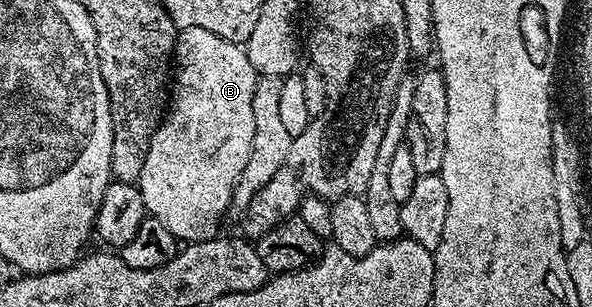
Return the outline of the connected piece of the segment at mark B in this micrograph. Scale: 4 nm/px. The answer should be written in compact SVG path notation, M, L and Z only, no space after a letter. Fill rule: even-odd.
M185 28L179 30L175 39L175 53L173 55L173 89L169 94L169 105L163 116L163 123L157 128L153 140L149 144L149 156L145 156L145 168L141 168L141 176L138 180L138 188L141 196L145 200L145 208L150 217L161 220L169 232L179 239L180 243L190 244L193 242L204 242L216 237L220 233L219 221L223 218L223 213L231 206L231 197L235 194L235 186L240 185L243 169L249 160L249 152L253 148L253 136L255 135L255 121L253 120L253 92L257 81L257 73L247 59L247 51L238 42L230 42L205 28Z

